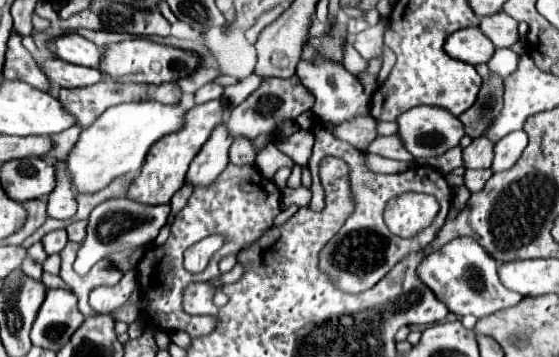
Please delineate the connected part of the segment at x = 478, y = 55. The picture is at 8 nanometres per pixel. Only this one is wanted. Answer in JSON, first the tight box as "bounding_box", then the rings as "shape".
{"bounding_box":[445,26,495,66],"shape":[[[477,26],[461,28],[445,40],[445,52],[451,58],[463,60],[473,66],[481,62],[489,62],[489,58],[493,56],[493,50],[495,50],[493,42],[489,42],[489,38],[485,38],[485,34],[481,34]]]}

